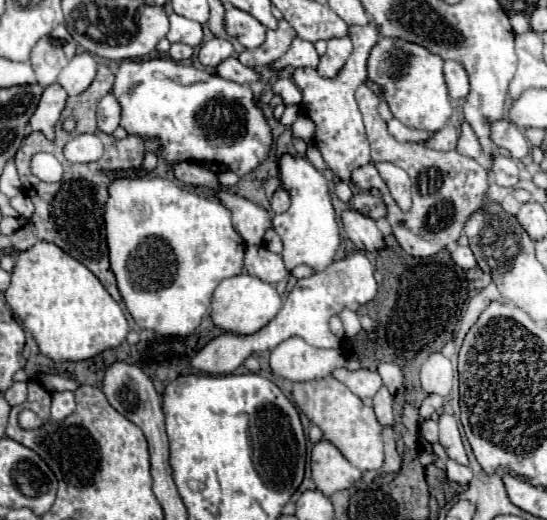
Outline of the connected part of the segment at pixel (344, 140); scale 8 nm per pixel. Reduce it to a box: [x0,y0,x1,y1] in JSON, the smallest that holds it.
[293,24,379,182]

